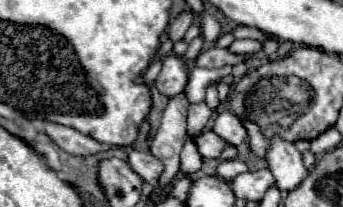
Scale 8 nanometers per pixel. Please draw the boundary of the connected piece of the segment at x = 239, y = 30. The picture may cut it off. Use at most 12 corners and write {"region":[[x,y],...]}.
{"region":[[244,25],[232,31],[235,39],[270,40],[270,36],[256,28]]}

